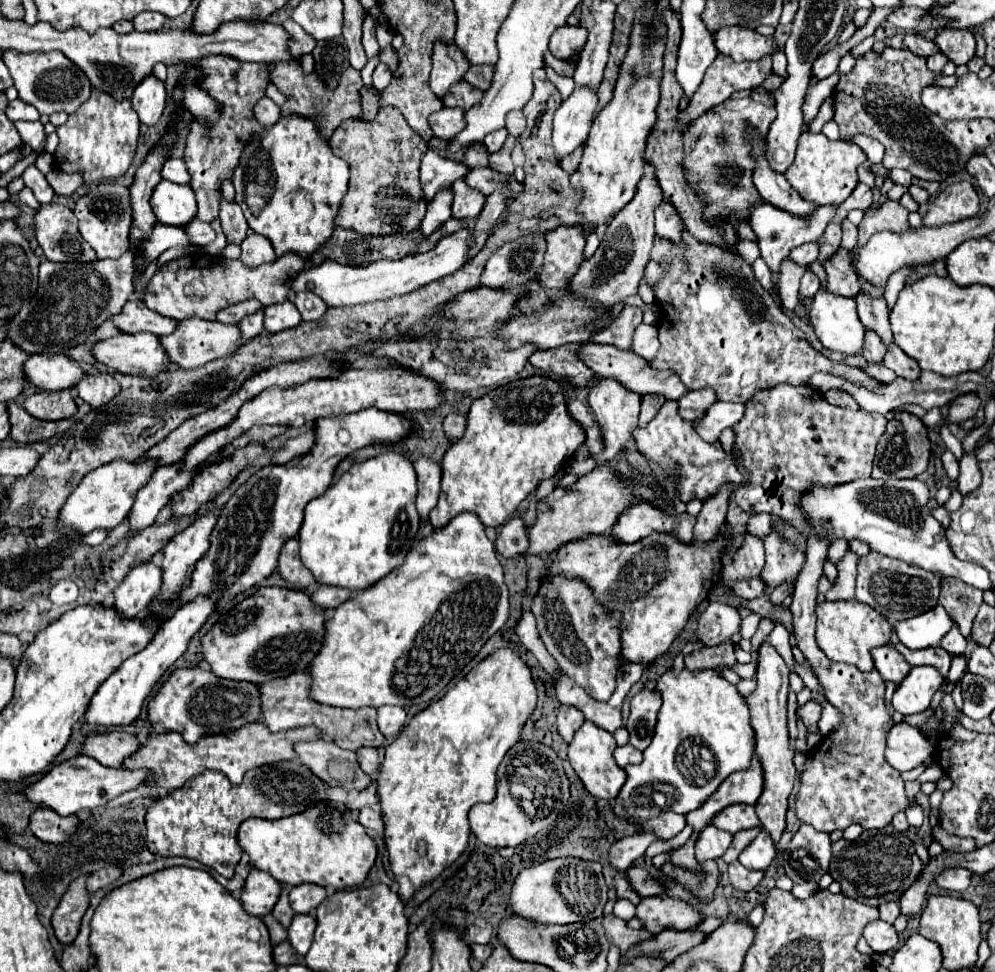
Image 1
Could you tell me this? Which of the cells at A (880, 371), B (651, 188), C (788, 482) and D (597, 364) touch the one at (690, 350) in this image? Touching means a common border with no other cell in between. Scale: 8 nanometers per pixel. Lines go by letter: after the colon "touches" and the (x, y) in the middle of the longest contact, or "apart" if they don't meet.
A: touches (870, 375)
B: touches (652, 247)
C: touches (774, 386)
D: touches (672, 371)

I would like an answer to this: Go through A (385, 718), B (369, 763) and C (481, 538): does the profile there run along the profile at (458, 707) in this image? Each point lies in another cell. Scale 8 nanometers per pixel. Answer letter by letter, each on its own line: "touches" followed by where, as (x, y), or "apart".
A: touches (403, 727)
B: touches (377, 770)
C: touches (435, 698)

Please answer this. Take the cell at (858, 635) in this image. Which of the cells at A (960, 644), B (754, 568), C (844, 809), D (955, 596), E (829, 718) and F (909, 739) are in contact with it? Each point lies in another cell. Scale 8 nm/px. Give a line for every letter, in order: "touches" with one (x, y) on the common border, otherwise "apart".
A: apart
B: apart
C: touches (826, 654)
D: apart
E: apart
F: apart

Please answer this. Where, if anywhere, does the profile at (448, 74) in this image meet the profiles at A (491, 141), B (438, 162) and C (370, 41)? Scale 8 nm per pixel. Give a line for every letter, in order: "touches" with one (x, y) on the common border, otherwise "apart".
A: apart
B: apart
C: apart

